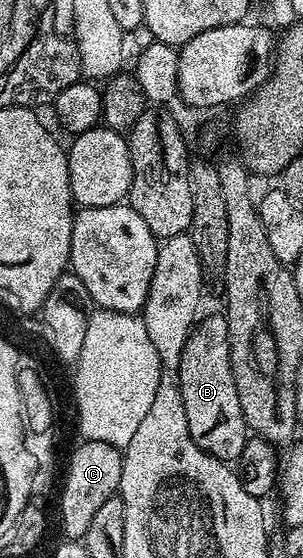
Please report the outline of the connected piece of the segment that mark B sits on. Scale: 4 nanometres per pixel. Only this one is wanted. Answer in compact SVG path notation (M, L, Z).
M223 313L208 314L196 322L181 358L181 390L190 436L198 448L225 463L239 459L246 441L242 404L238 404L238 388L230 364L228 320Z

